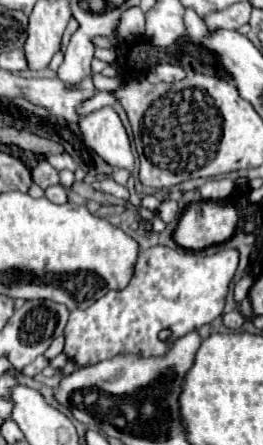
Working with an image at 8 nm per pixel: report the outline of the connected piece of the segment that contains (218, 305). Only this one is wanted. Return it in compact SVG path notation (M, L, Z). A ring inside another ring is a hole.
M167 246L141 250L135 276L123 292L107 292L103 300L97 300L87 310L71 312L63 332L65 356L77 366L91 366L117 354L165 356L177 338L213 322L223 312L237 262L237 250L221 250L211 256L175 252ZM161 330L171 330L171 336L161 340Z

